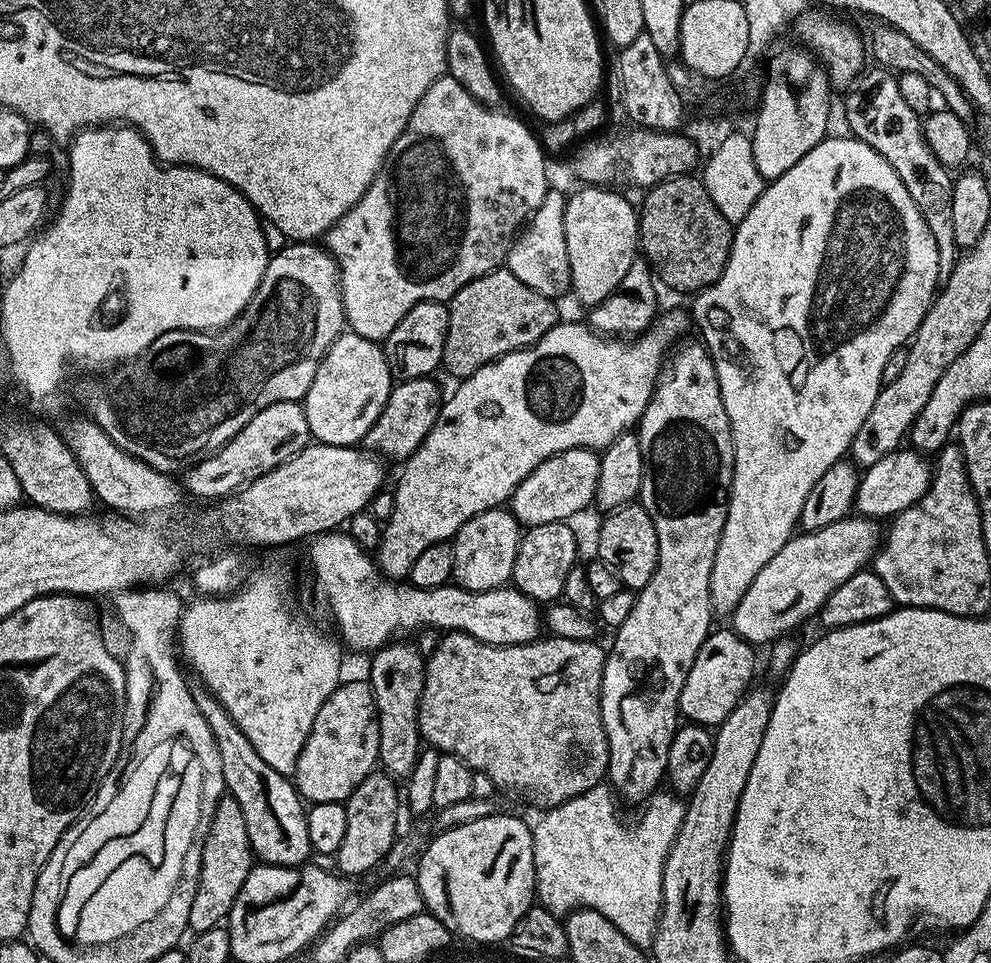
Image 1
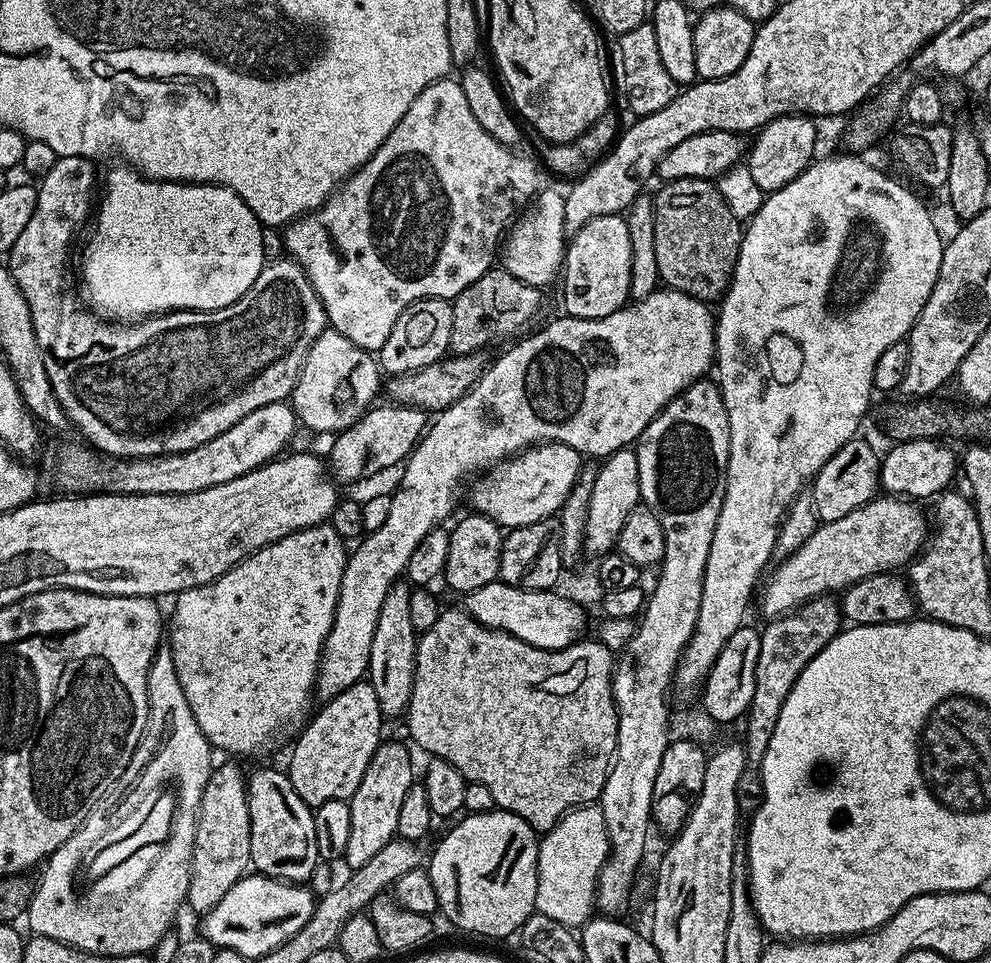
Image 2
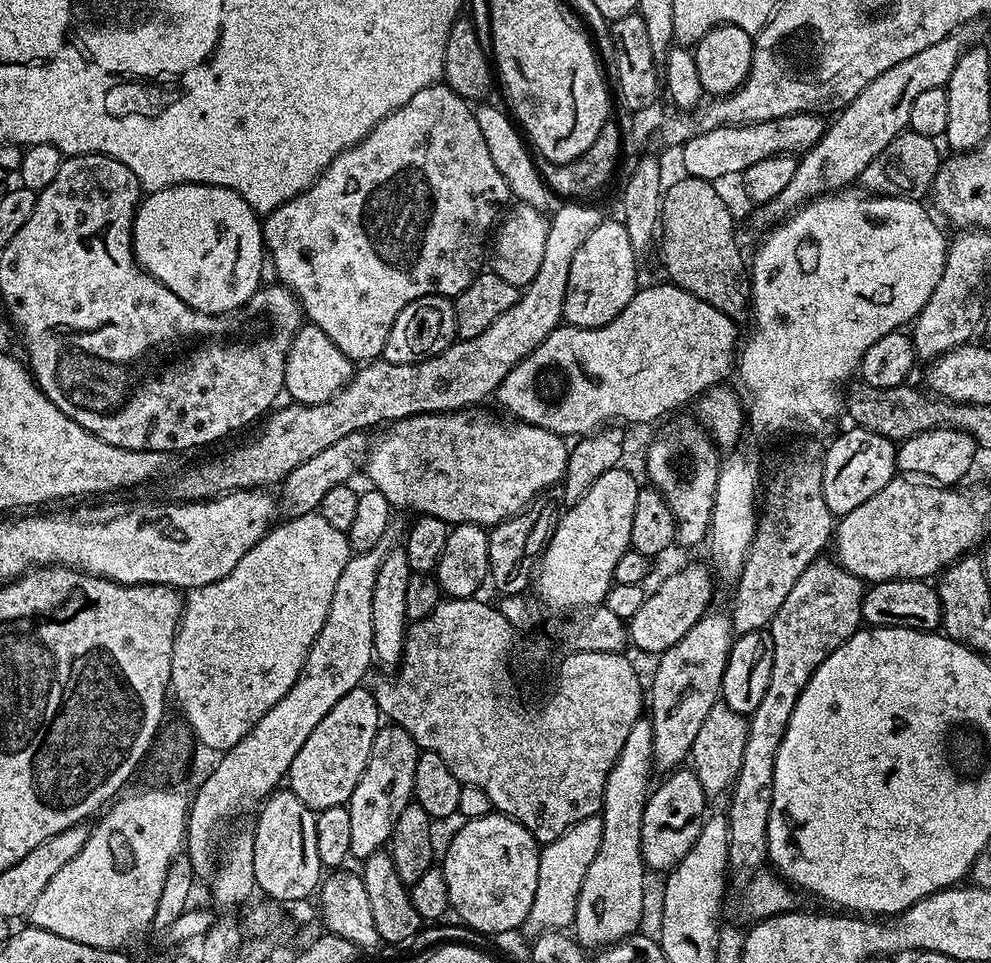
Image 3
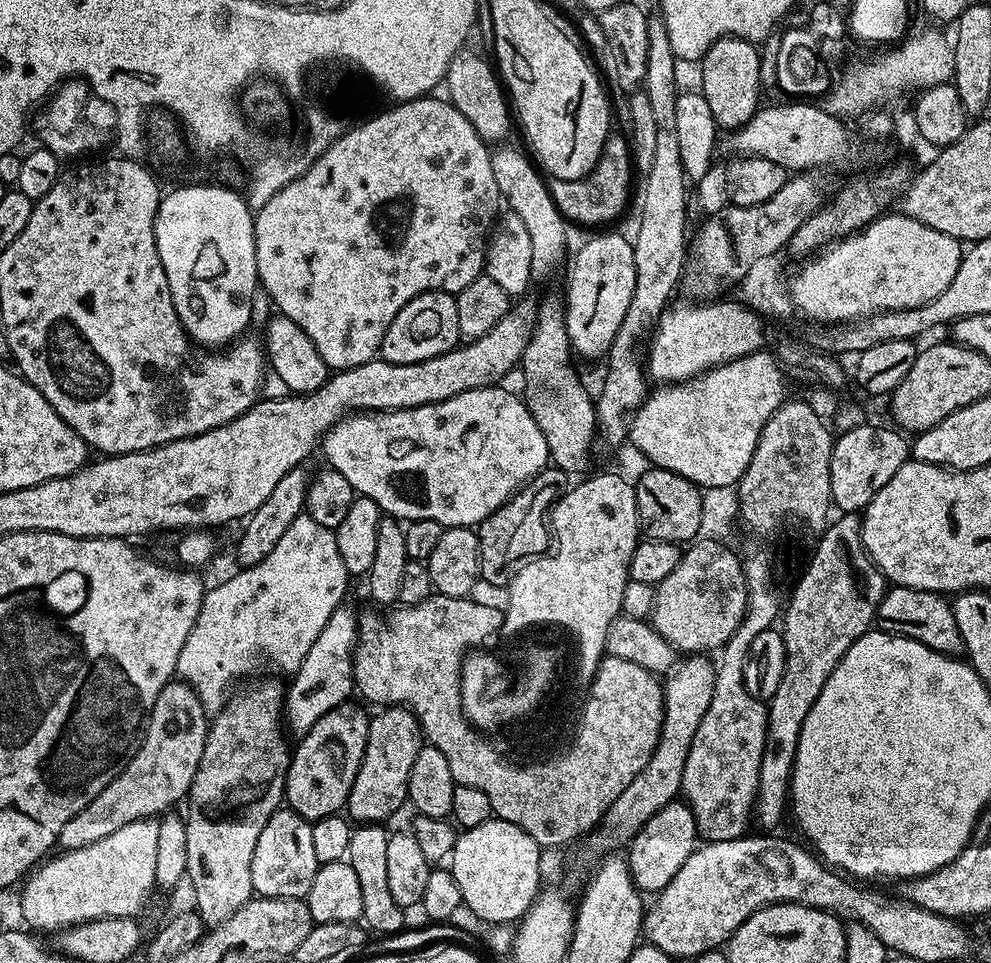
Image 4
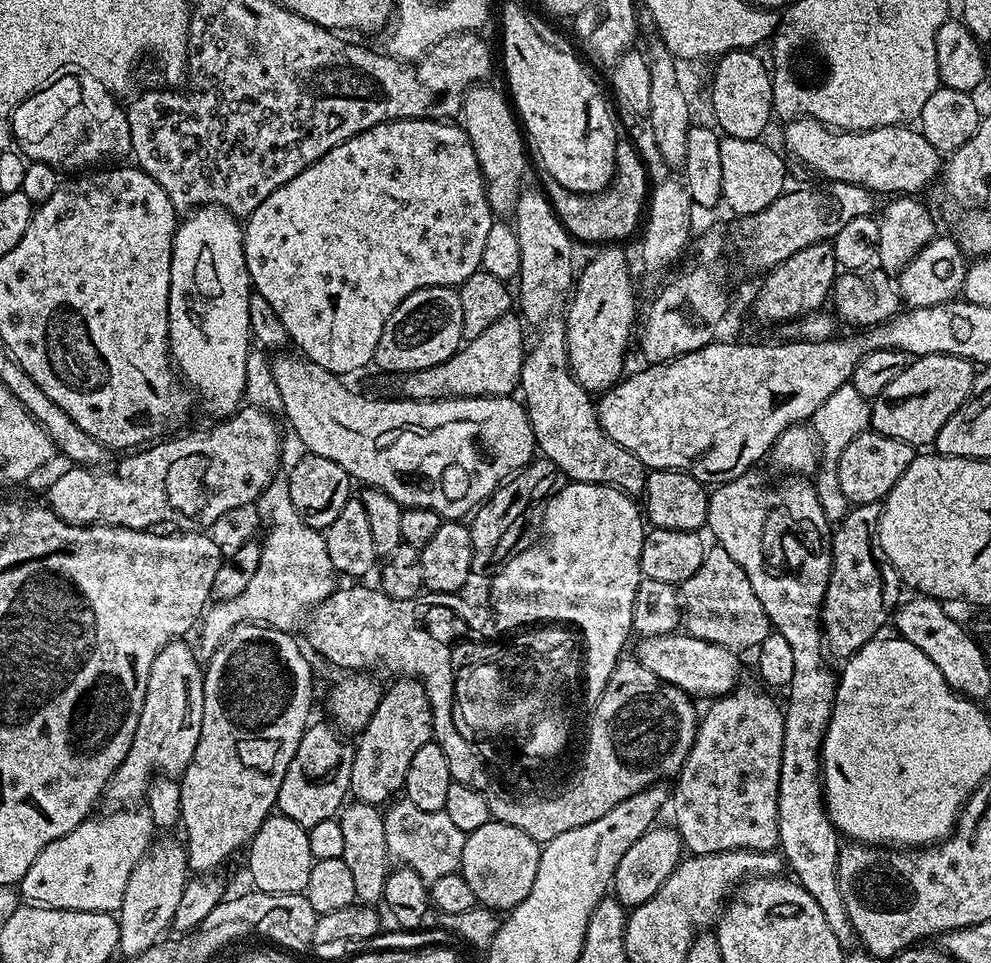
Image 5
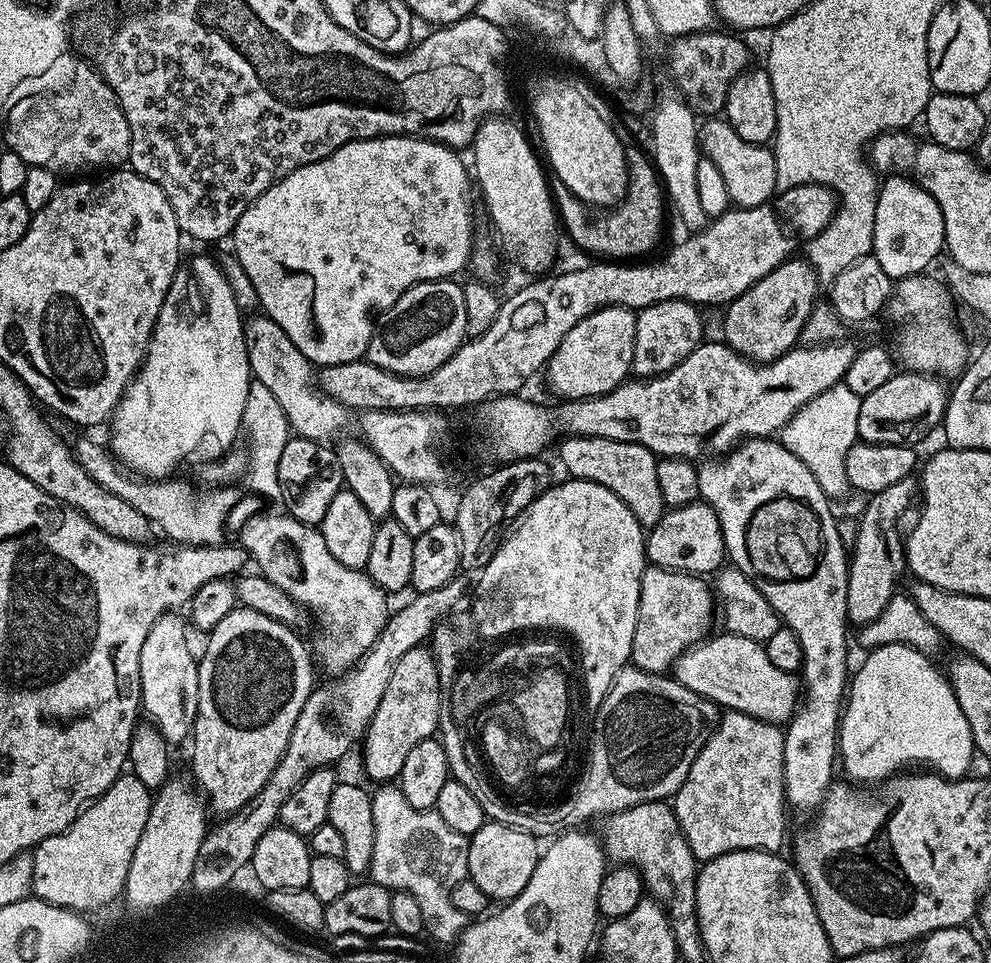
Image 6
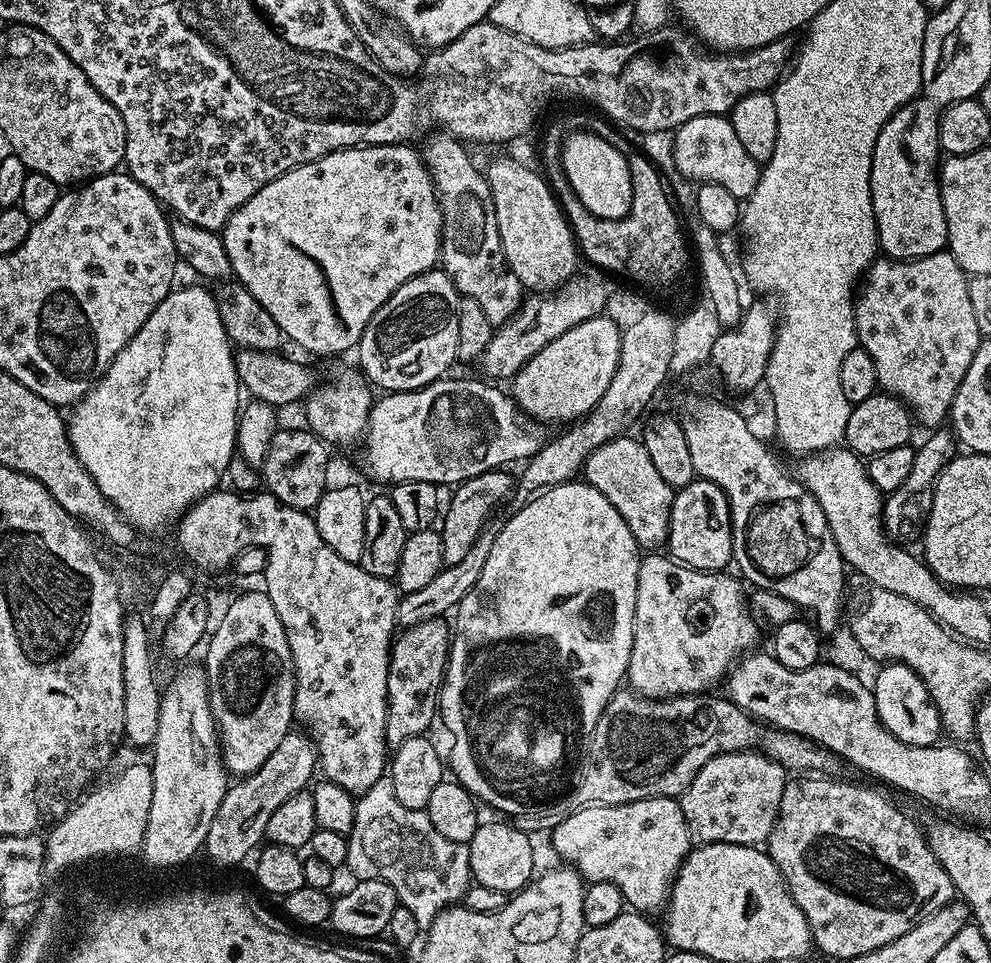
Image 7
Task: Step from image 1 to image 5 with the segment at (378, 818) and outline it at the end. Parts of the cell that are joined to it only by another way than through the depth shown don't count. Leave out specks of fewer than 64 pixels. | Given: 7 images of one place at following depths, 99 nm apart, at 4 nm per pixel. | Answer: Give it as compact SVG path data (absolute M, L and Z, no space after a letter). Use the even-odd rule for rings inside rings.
M400 678L392 682L389 688L387 685L378 702L378 710L374 710L370 722L359 733L354 744L356 757L351 795L367 804L387 805L403 789L406 770L410 770L414 753L432 739L432 707L419 679Z

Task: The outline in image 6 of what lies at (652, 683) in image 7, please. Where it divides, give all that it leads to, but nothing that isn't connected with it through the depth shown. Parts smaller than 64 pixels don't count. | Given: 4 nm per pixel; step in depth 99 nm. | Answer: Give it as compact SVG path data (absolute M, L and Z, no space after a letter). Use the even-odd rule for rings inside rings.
M645 567L632 643L631 663L635 667L657 674L667 673L687 648L700 643L713 631L714 592L708 589L704 580L707 579L690 572L676 572L672 568Z

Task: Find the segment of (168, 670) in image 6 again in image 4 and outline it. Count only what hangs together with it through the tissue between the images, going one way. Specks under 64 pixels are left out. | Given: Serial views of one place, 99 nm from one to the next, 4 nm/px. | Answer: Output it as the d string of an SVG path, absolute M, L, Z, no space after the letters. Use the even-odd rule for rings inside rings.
M170 682L165 686L154 702L152 712L148 716L148 723L144 725L140 748L132 755L128 765L112 779L110 786L106 786L106 790L102 790L102 794L94 798L94 802L78 810L78 814L74 814L74 818L70 818L66 826L62 826L59 847L65 852L85 848L94 842L102 842L102 838L110 838L114 830L130 822L150 820L175 809L177 807L175 804L187 797L190 786L194 782L194 774L198 774L198 762L202 762L202 750L206 746L209 723L209 713L204 711L198 694L194 694L190 685L183 682Z

